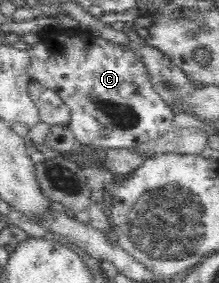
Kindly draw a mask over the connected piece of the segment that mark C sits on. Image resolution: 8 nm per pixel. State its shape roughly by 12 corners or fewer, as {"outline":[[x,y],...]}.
{"outline":[[79,27],[26,49],[78,145],[130,150],[176,129],[143,55]]}

